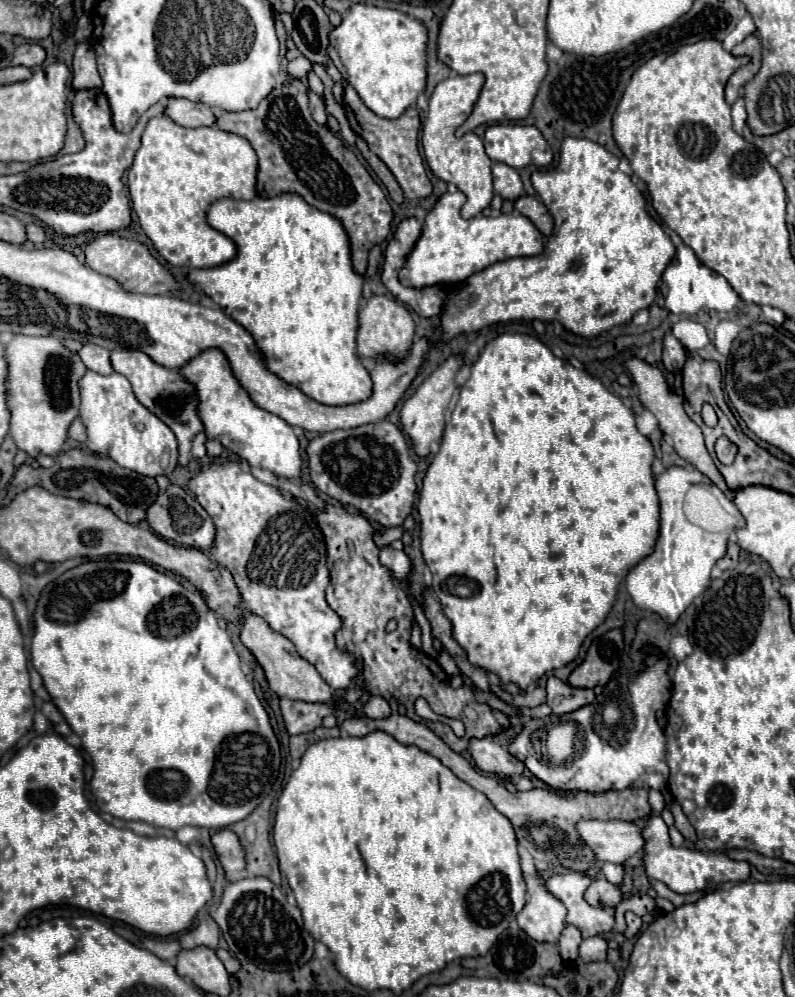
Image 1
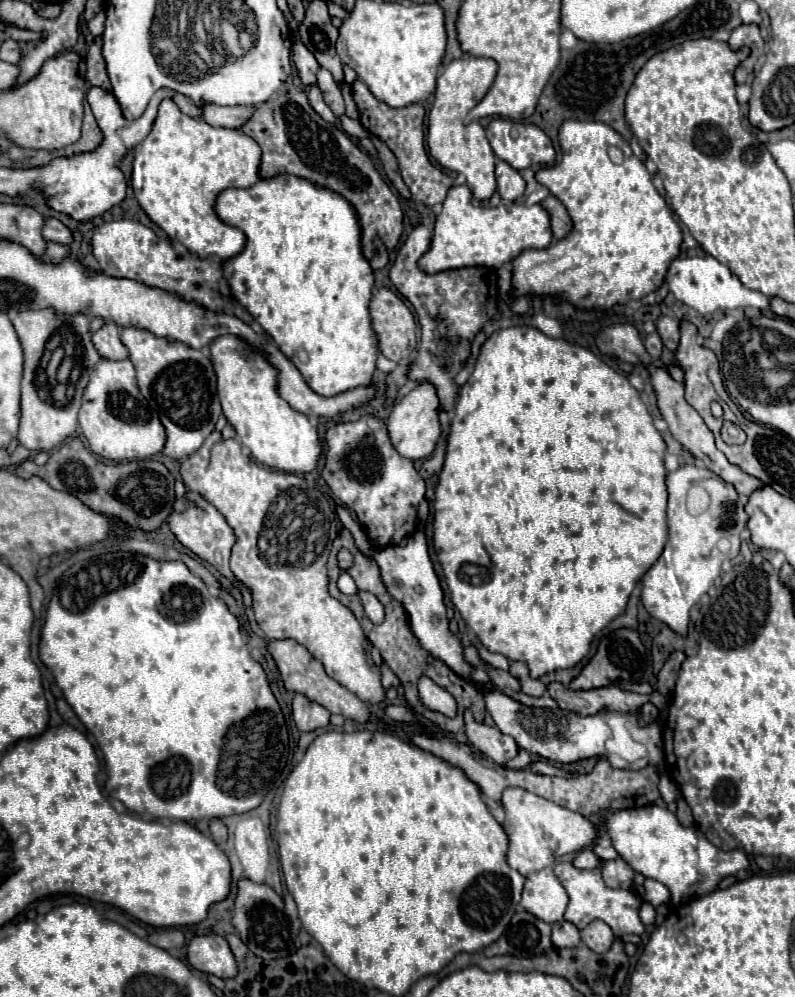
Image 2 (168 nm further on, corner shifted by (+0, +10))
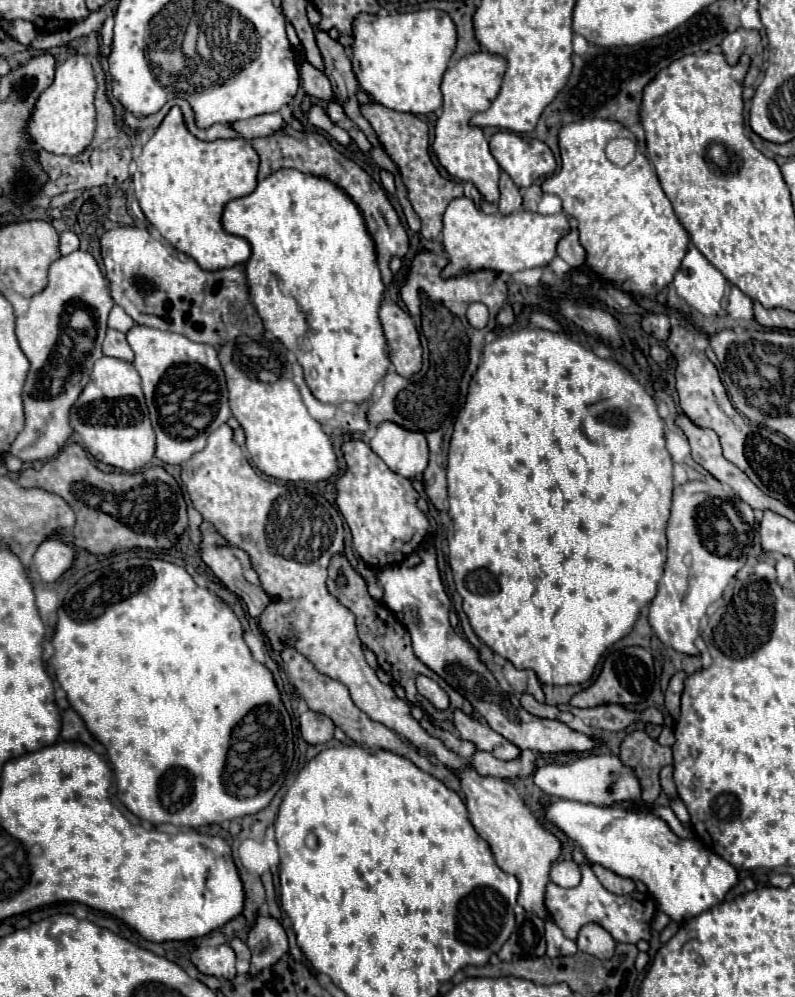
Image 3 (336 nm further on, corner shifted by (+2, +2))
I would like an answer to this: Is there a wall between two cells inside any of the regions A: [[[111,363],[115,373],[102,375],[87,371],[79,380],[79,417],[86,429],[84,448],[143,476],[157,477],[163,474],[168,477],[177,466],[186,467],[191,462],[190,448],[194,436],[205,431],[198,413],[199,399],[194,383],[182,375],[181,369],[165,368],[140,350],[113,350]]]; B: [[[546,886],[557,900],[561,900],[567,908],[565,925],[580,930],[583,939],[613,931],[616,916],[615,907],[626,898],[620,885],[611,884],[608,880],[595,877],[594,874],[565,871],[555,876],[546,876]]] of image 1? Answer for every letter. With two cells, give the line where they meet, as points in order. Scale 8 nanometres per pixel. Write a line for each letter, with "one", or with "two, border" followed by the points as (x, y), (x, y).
A: two, border (115, 373), (121, 373), (127, 379), (133, 395), (171, 431), (177, 442), (178, 465)
B: two, border (595, 877), (586, 888), (583, 897), (595, 906), (614, 907)

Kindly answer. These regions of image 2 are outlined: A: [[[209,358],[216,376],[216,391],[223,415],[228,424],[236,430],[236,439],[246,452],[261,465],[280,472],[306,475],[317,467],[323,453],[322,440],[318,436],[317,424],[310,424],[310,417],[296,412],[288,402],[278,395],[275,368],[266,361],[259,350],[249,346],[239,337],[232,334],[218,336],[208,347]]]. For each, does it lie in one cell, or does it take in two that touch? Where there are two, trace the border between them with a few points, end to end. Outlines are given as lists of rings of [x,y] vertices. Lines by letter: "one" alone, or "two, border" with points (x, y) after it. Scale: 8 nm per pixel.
A: one

